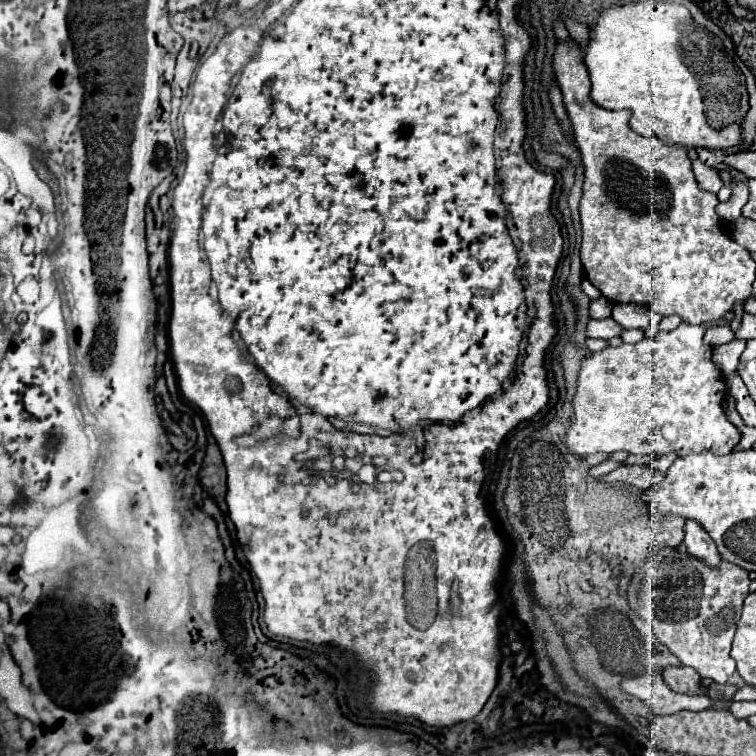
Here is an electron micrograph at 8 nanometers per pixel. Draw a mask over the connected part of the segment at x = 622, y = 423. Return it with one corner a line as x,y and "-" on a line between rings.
680,324
676,330
672,332
658,332
658,336
654,340
644,338
638,344
622,344
618,348
606,348
602,352
594,352
590,354
584,362
582,362
582,370
580,370
580,378
578,378
578,390
574,396
574,422
566,434
566,446
570,452
578,454
578,456
588,456
594,452
618,452
618,450
626,450
630,454
668,454
668,452
678,452
680,456
686,454
702,454
702,452
712,452
712,454
728,454
742,438
742,432
726,418
726,414
722,412
722,400
726,398
726,382
722,380
720,370
712,364
712,346
704,344
702,336
704,336
704,326
692,326
692,324

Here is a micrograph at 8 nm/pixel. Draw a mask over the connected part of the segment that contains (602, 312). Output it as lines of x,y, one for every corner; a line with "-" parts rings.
606,298
592,300
590,316
592,316
592,318
610,318
610,316
612,316
612,302
606,300

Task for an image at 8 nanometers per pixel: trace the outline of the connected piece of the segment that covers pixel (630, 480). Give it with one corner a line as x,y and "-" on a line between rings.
620,466
618,470
602,476
604,482
610,482
610,484
632,484
634,488
638,490
648,490
652,488
654,484
662,482
664,474
654,470
652,466

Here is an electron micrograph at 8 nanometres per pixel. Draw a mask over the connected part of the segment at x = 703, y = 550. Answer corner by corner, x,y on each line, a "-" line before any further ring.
686,522
684,532
684,544
692,556
702,558
710,566
716,566
720,562
712,538
702,530
702,526
698,526
698,522

